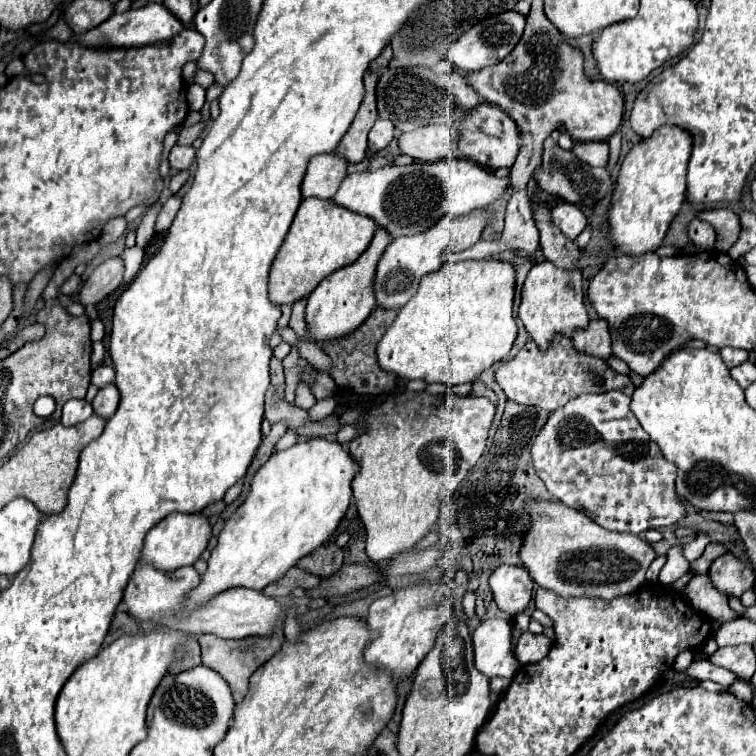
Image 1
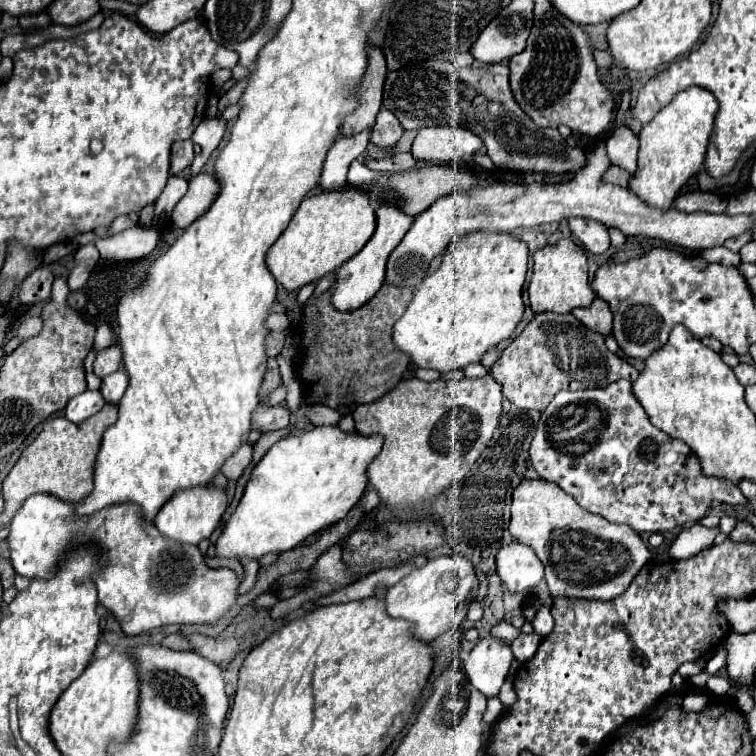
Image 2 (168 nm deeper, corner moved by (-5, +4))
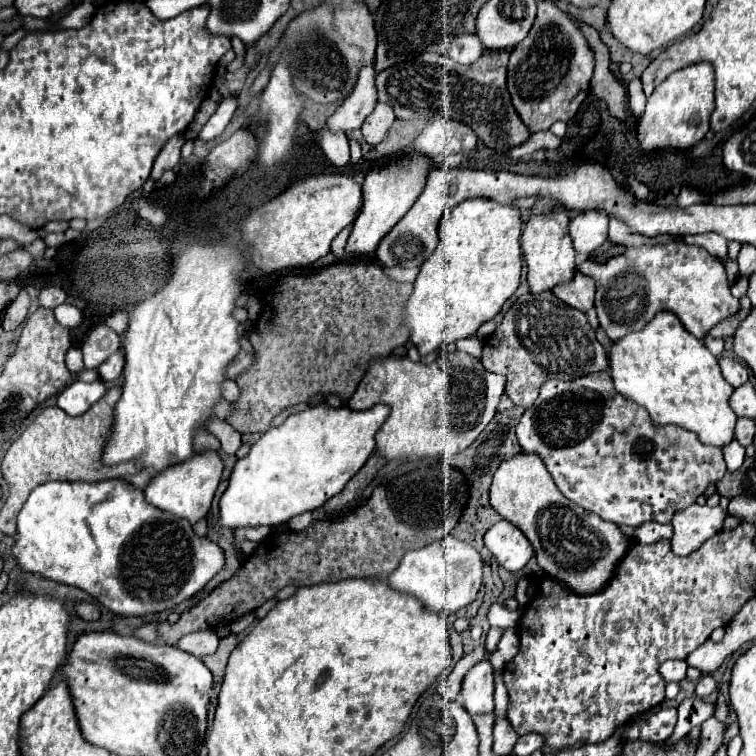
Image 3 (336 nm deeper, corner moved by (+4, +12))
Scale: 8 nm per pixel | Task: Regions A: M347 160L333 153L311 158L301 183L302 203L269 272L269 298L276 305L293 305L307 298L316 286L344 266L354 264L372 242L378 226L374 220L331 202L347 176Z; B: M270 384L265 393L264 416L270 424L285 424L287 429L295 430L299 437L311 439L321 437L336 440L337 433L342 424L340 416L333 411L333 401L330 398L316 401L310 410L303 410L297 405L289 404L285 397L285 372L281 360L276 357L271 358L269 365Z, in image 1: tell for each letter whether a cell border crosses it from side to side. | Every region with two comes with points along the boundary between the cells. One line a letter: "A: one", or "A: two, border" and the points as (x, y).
A: two, border (303, 198), (314, 196), (330, 199)
B: two, border (307, 410), (314, 419), (321, 419), (332, 412)

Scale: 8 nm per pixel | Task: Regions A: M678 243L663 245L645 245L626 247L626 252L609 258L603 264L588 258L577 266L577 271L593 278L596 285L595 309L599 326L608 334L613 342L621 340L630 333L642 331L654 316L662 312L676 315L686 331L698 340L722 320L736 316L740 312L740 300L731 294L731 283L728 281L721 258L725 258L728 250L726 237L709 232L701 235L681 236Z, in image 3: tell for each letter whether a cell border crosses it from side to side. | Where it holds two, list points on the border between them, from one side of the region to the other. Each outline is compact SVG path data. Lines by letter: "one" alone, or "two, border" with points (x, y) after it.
A: two, border (681, 241), (702, 246), (720, 259)

